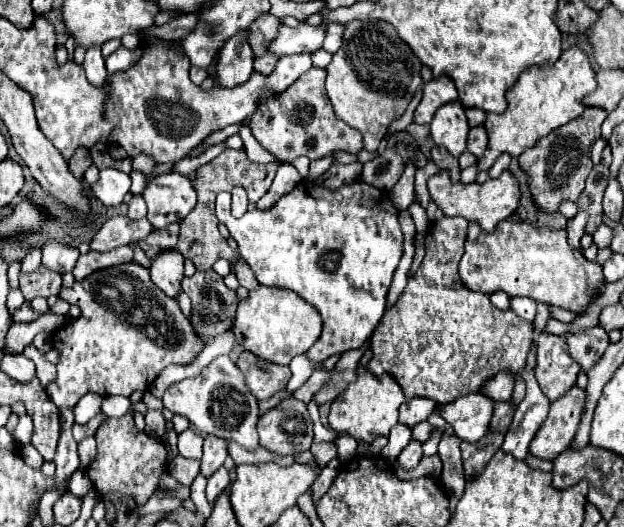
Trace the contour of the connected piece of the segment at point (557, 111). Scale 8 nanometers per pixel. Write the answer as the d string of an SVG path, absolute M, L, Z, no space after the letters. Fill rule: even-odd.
M573 45L567 49L559 61L555 63L545 63L545 65L535 65L531 69L525 69L517 83L507 91L507 109L505 113L487 113L485 129L489 135L489 147L487 155L479 159L479 169L491 169L495 159L499 157L497 153L509 153L509 155L521 155L527 147L535 145L535 141L559 125L565 125L567 121L579 117L583 111L583 99L591 91L597 89L597 79L595 79L595 69L591 65L589 55Z

